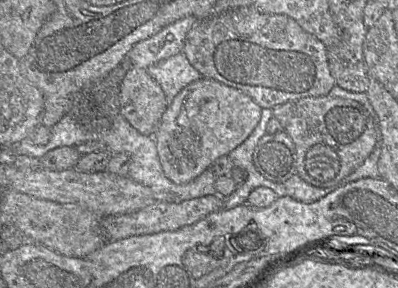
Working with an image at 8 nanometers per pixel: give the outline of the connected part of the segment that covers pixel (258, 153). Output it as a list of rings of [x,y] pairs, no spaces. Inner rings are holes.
[[[282,131],[267,134],[259,140],[253,152],[257,171],[273,182],[282,183],[296,174],[296,151],[290,136]]]

